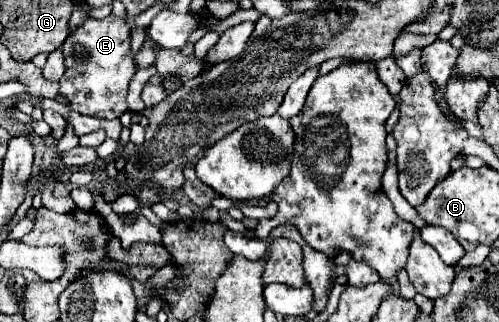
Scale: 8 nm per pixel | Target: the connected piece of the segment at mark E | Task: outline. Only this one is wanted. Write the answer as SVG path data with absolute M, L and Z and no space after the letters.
M106 17L84 21L62 45L66 59L66 73L60 79L60 93L70 101L70 107L82 115L92 115L100 119L118 119L126 105L126 91L132 75L136 73L130 55L130 29L134 19Z

